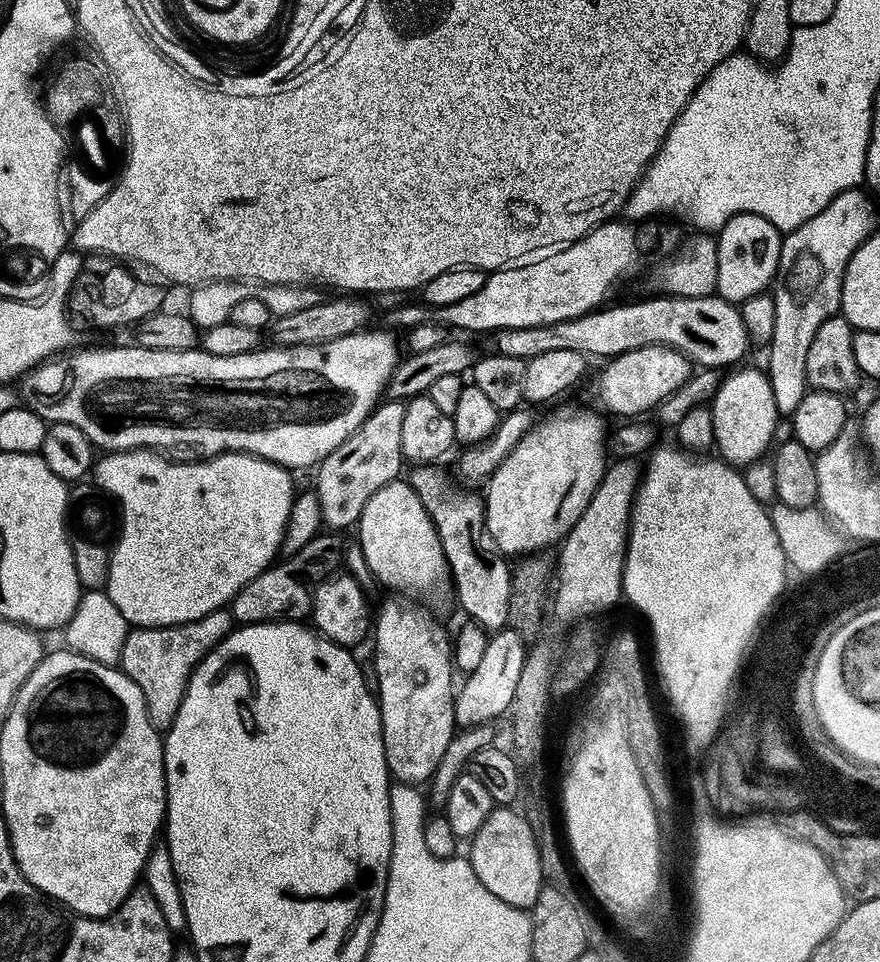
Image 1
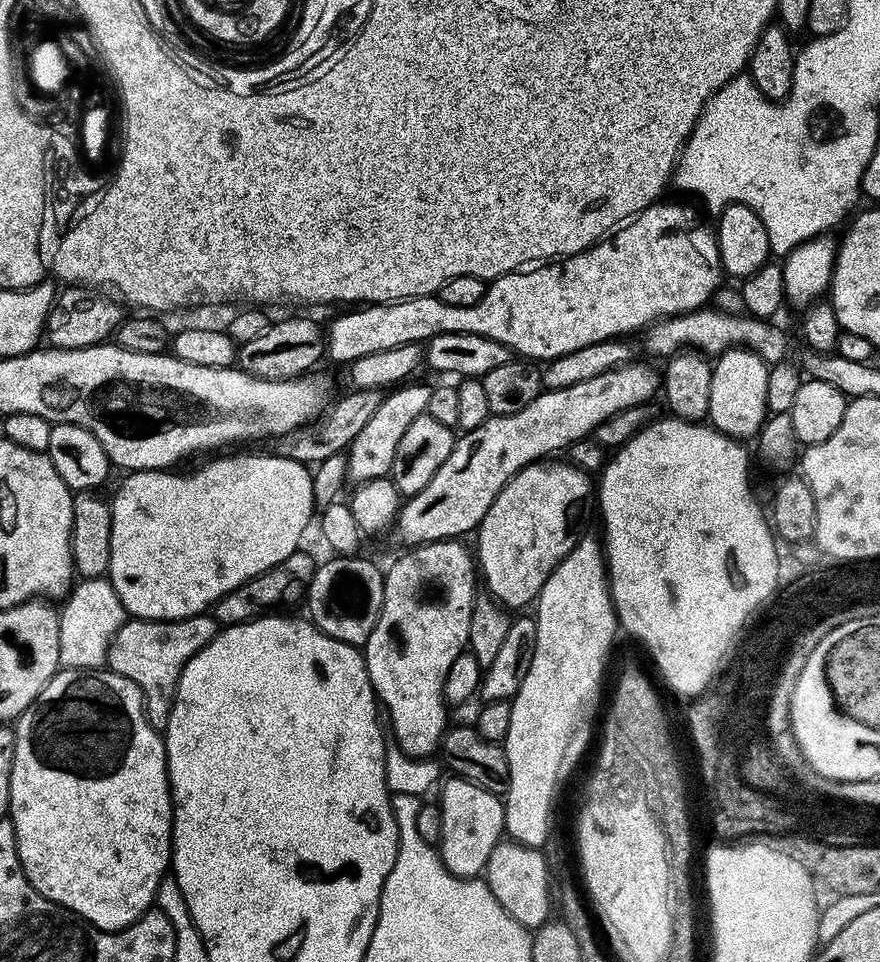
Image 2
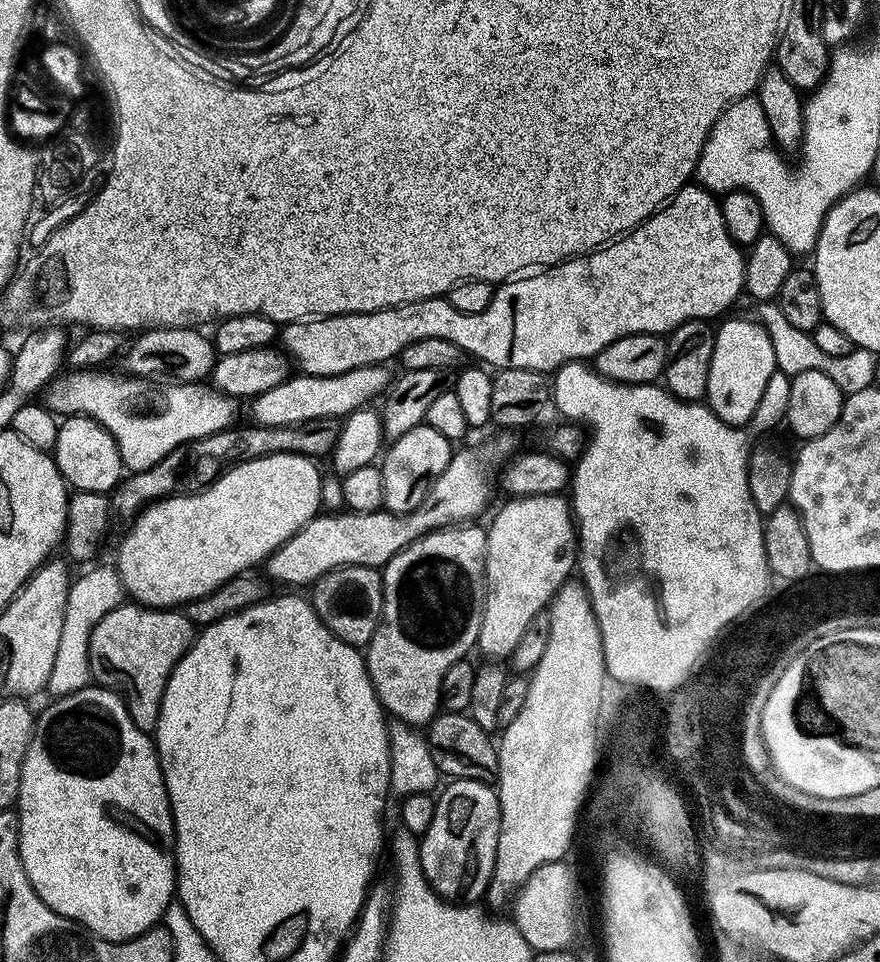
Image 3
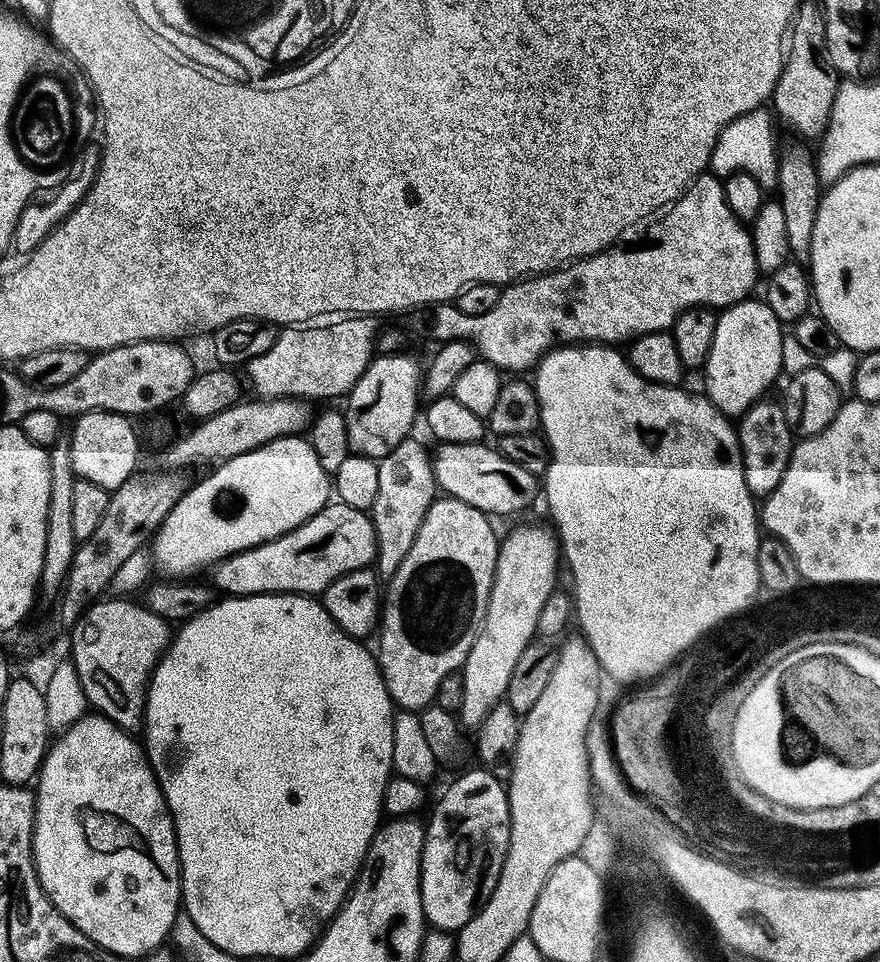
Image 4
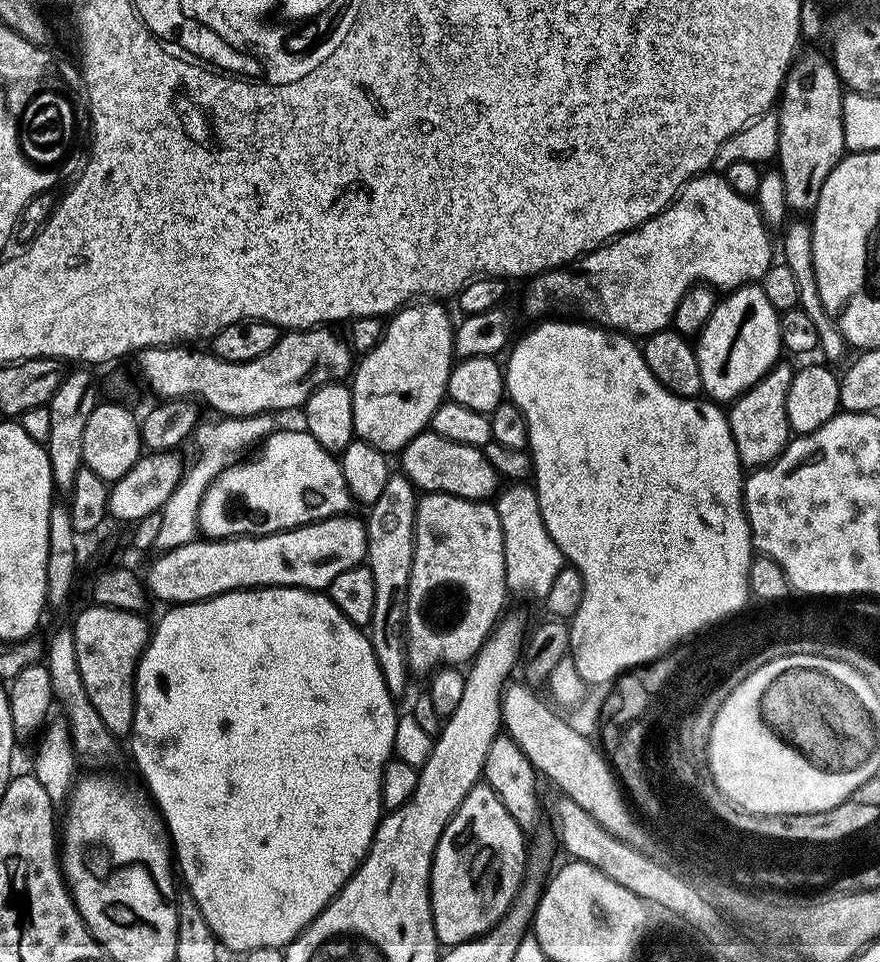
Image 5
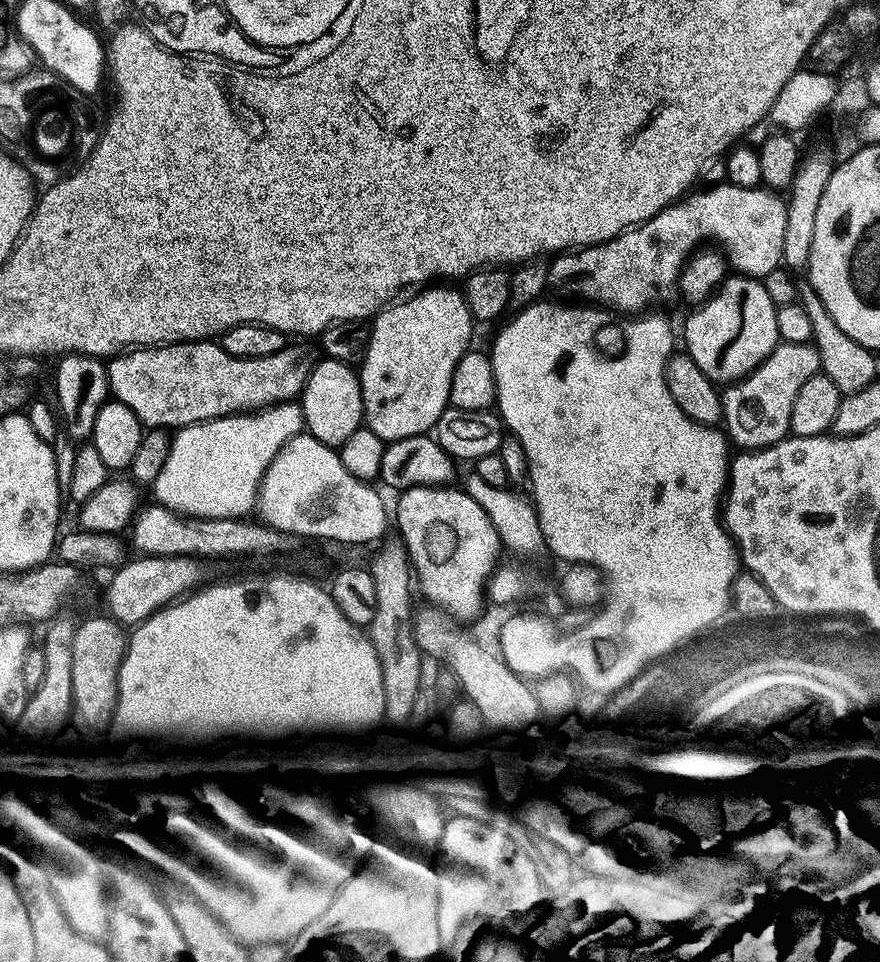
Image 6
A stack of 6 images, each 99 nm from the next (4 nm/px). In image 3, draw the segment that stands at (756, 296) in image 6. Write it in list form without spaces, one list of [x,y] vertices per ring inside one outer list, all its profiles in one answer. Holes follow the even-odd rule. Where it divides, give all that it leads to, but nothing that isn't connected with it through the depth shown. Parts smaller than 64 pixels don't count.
[[[755,319],[728,320],[716,328],[714,358],[710,358],[710,378],[706,403],[722,422],[744,426],[753,419],[766,382],[778,371],[774,346],[763,324]],[[747,422],[747,423],[746,423]]]

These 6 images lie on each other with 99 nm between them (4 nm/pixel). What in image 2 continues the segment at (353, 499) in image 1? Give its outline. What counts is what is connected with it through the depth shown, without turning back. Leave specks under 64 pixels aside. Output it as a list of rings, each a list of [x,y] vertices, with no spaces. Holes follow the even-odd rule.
[[[405,383],[395,387],[385,395],[382,406],[370,417],[370,422],[362,426],[358,438],[348,445],[346,455],[348,458],[348,480],[363,482],[366,480],[378,480],[387,477],[392,471],[392,463],[396,461],[398,454],[398,442],[402,442],[402,434],[406,434],[410,422],[414,418],[425,415],[430,402],[432,388],[424,384]]]

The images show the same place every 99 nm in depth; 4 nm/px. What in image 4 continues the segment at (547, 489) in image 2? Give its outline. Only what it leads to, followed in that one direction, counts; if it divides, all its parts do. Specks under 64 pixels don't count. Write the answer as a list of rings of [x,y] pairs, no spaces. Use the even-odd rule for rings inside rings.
[[[524,524],[500,540],[496,577],[492,583],[492,593],[486,606],[484,622],[480,625],[480,635],[474,638],[474,646],[470,646],[470,654],[464,660],[462,669],[464,701],[461,702],[458,719],[465,729],[475,729],[488,717],[490,710],[507,697],[510,674],[514,674],[514,666],[518,666],[518,658],[522,658],[522,650],[526,650],[526,646],[531,644],[537,635],[538,618],[546,605],[546,600],[550,598],[552,592],[557,591],[556,571],[559,568],[562,568],[562,549],[551,527]]]

